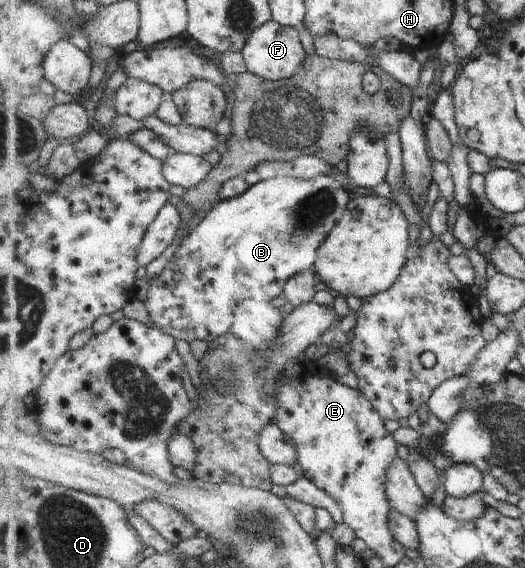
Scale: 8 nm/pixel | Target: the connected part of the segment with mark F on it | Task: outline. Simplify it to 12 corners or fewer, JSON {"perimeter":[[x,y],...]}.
{"perimeter":[[275,20],[249,36],[248,71],[291,80],[307,57],[299,31]]}

